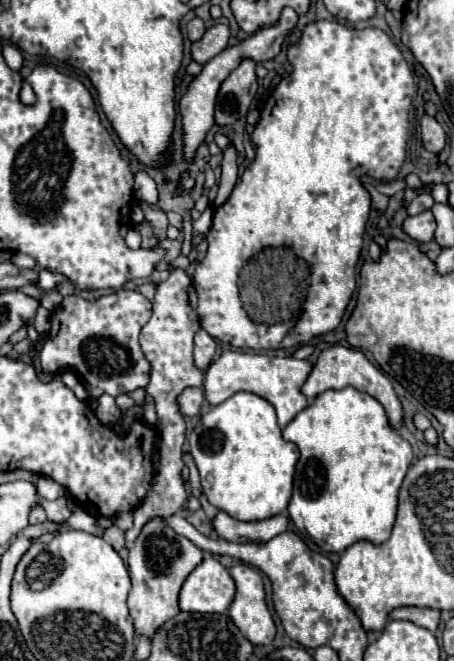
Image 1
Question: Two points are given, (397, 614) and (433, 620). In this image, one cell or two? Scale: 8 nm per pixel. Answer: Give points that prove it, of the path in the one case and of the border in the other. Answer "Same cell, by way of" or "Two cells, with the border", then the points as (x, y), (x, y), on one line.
Same cell, by way of (415, 615)

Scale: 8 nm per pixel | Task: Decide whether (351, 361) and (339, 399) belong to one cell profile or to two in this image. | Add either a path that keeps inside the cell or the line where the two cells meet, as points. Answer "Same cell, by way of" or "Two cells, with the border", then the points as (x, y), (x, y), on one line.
Two cells, with the border (310, 401), (313, 401), (317, 394), (328, 389), (340, 390), (344, 387), (353, 387), (359, 390), (359, 392), (373, 396), (380, 403)

